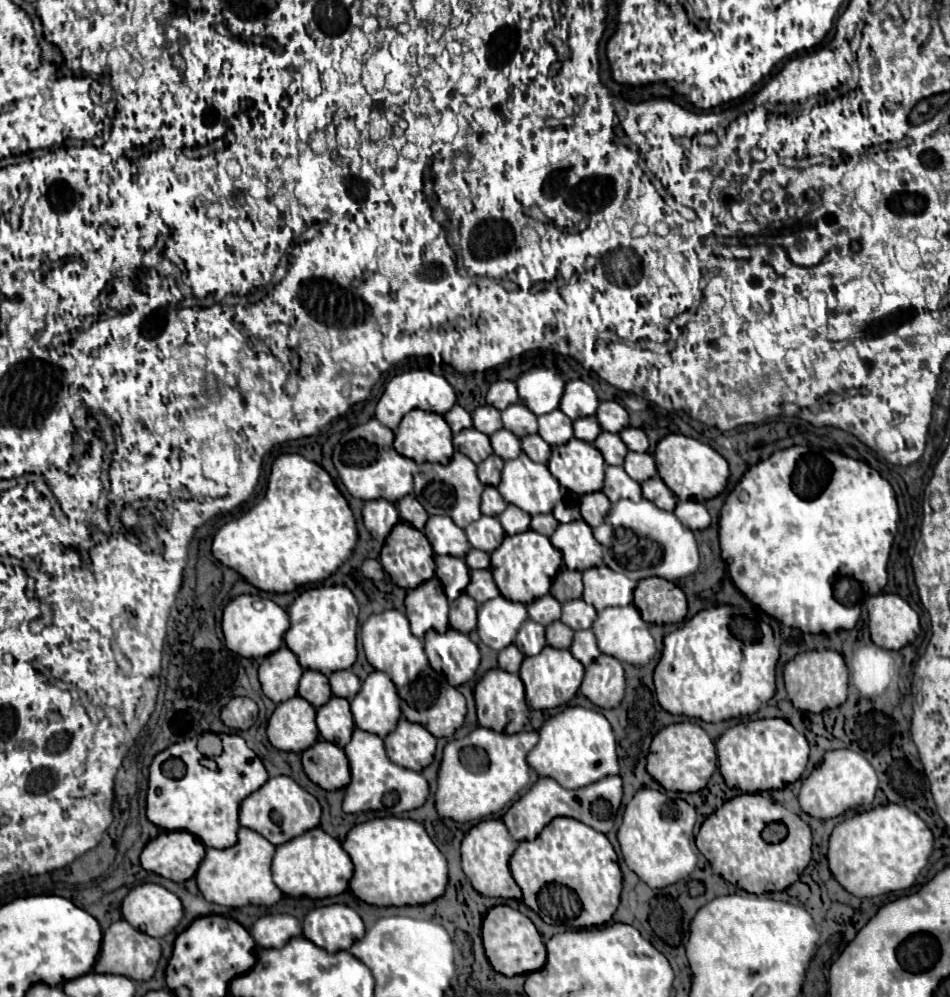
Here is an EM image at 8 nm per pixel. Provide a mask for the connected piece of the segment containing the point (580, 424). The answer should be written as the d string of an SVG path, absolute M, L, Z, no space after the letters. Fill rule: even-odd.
M582 417L582 419L576 419L574 421L574 437L576 439L582 439L582 441L588 441L592 443L598 435L600 435L600 425L596 421L596 417Z

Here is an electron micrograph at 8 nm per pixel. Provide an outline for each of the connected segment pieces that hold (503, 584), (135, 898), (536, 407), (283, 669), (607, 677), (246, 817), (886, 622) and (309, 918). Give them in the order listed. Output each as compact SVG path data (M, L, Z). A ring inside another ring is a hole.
M532 529L518 533L518 535L506 535L504 541L500 543L500 547L490 557L492 557L490 571L494 575L494 581L500 589L500 593L506 599L518 601L524 605L532 603L536 597L542 597L550 591L552 579L562 565L562 553L552 547L548 537L544 537Z
M142 883L122 901L122 917L152 937L164 937L182 919L182 903L162 885Z
M534 367L522 373L516 381L520 403L528 405L532 413L544 415L554 411L560 405L560 397L564 393L564 381L556 369Z
M282 645L276 653L262 659L258 675L262 683L262 691L274 703L288 701L298 691L298 681L304 669L296 661L296 655Z
M600 655L584 673L580 693L602 709L614 709L624 697L624 667L610 655Z
M278 775L270 777L256 793L248 795L240 805L240 825L248 827L262 837L268 837L272 845L282 845L300 833L318 827L320 803L308 791L304 791L294 779Z
M874 595L866 601L868 627L874 645L882 649L902 649L920 631L918 613L898 595Z
M328 905L328 907L318 907L310 911L302 921L302 931L304 931L304 937L310 939L320 949L328 949L328 953L336 953L336 951L348 951L352 943L364 937L364 923L352 907Z

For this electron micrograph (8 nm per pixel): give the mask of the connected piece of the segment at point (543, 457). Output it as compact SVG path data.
M528 435L522 439L522 451L536 463L548 463L550 445L540 435Z

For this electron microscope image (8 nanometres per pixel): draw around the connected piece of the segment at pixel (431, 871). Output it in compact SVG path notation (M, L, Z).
M384 817L360 823L348 831L342 847L354 863L350 891L364 903L378 907L422 905L438 899L446 889L446 857L418 821Z

